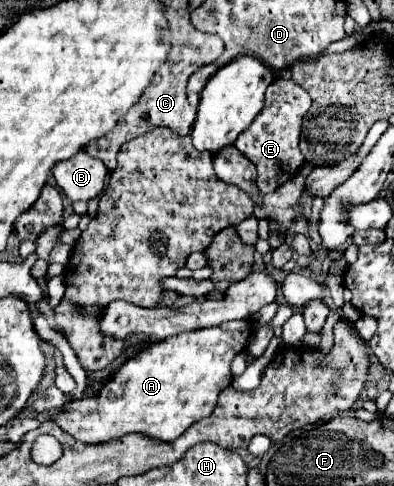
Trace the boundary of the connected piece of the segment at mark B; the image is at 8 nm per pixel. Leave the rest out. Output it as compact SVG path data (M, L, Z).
M80 149L74 157L54 167L54 179L70 201L88 201L96 197L106 183L108 169L102 161Z

